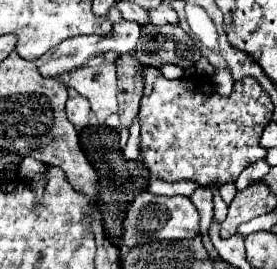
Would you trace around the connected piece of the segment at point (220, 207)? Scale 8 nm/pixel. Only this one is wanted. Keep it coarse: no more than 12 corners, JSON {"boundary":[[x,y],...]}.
{"boundary":[[218,185],[213,189],[214,217],[220,224],[225,220],[228,205],[219,194]]}

